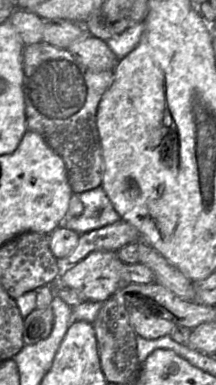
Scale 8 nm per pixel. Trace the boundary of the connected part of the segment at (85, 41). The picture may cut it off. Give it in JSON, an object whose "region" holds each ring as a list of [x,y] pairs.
{"region":[[[90,34],[72,42],[69,51],[80,63],[95,72],[114,70],[119,59],[106,41]]]}

